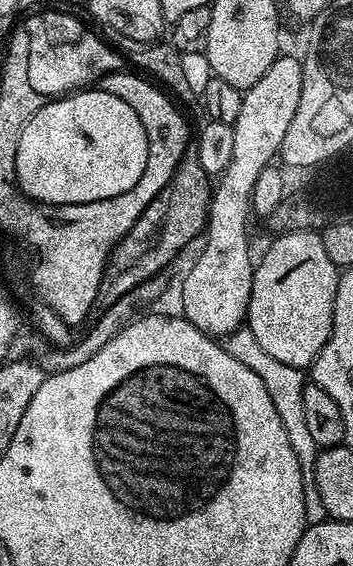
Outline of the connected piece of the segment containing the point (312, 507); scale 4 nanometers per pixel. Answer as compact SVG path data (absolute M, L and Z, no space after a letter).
M240 327L230 333L225 338L225 348L233 359L238 359L240 363L245 363L261 383L265 383L265 391L269 391L269 399L273 399L273 408L277 410L277 415L281 418L281 423L285 427L285 435L289 435L289 447L293 447L293 455L297 455L297 463L303 472L303 490L305 491L305 519L308 525L320 525L329 520L325 511L325 502L321 500L321 491L317 491L315 479L315 461L319 457L320 447L313 443L313 434L309 432L305 410L301 395L305 391L308 382L305 380L304 370L297 367L289 367L281 363L278 359L273 359L262 349L261 343L257 343L257 338L253 336L253 331L246 327Z

